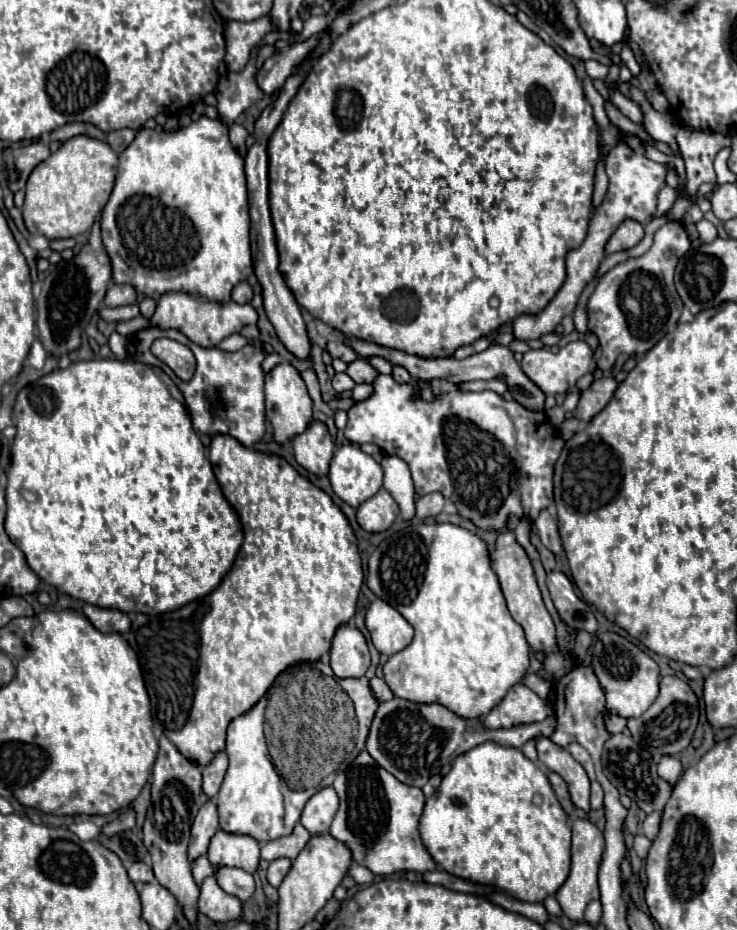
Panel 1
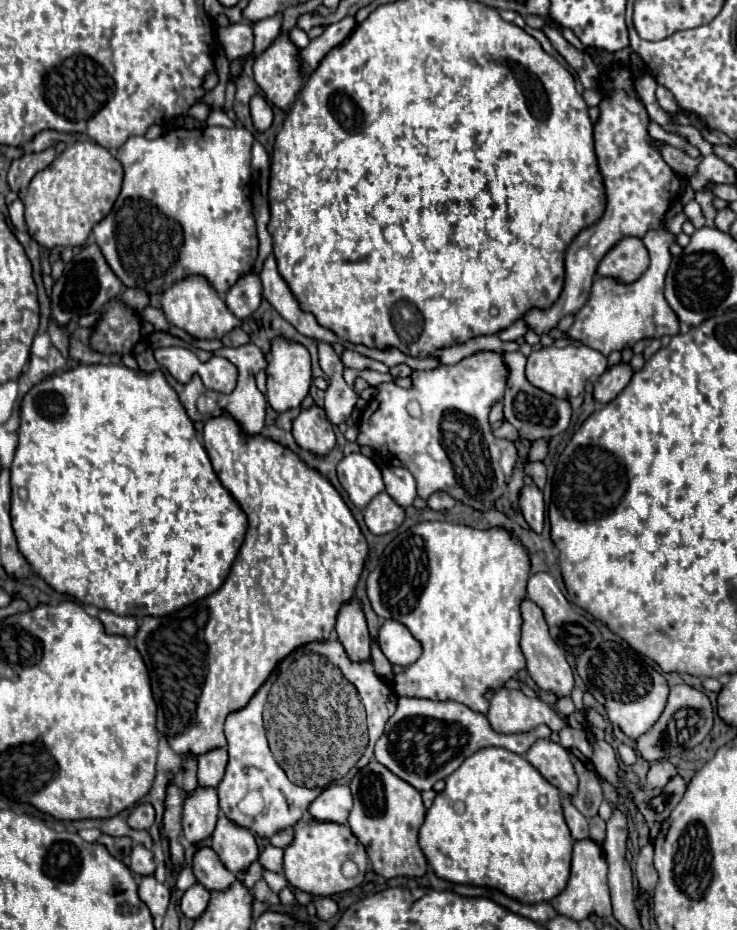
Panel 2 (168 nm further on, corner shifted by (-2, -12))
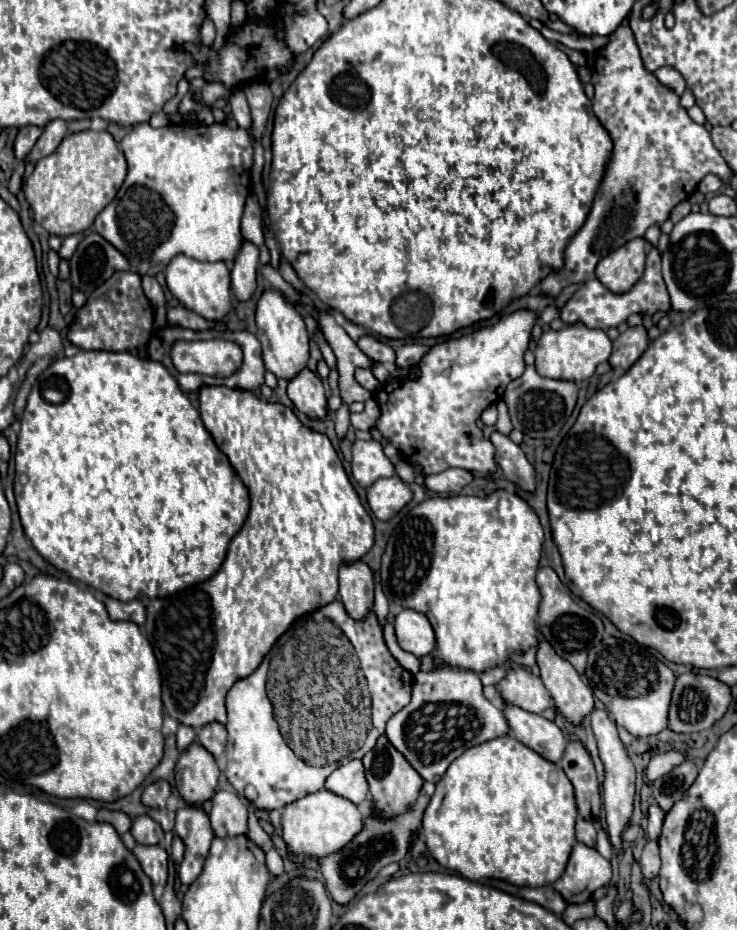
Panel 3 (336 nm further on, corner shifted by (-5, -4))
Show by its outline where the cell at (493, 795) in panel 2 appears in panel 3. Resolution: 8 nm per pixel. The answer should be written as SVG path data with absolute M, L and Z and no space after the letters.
M507 734L473 746L451 762L437 782L435 794L423 816L421 832L431 856L441 866L455 870L469 880L497 878L517 886L547 886L563 874L571 848L577 842L577 816L573 784L563 768Z

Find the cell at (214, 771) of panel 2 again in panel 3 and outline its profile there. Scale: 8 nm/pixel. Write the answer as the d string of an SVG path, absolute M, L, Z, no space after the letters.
M211 722L205 724L201 730L197 730L197 740L199 744L203 744L215 758L219 758L223 754L225 742L227 742L227 730L223 724L219 722Z

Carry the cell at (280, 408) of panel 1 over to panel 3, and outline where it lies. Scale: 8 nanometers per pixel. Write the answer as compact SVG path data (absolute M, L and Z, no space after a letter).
M263 290L257 302L257 338L263 346L263 362L265 368L271 370L277 378L293 378L301 368L305 368L309 360L309 332L305 328L303 316L299 310L285 300L279 290Z

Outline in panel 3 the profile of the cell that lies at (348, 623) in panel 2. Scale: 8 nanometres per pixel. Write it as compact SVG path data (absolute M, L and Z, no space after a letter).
M363 562L339 566L339 598L353 618L365 618L373 606L373 572Z

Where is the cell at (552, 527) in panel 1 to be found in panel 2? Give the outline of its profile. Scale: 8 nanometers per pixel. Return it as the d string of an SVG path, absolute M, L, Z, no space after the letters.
M532 484L532 486L524 486L522 494L520 494L520 508L522 508L522 516L526 518L528 526L540 534L544 528L544 500L542 500L542 492Z

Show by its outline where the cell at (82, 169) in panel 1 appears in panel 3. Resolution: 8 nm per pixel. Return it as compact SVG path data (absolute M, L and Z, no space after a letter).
M83 130L83 132L73 132L63 138L59 148L51 154L45 156L35 164L33 174L27 178L25 186L25 196L27 202L33 210L33 218L37 224L41 224L49 234L55 236L69 236L69 234L79 234L85 232L87 228L93 226L95 216L115 198L119 186L123 184L127 174L127 162L123 152L117 148L113 136L109 132L93 132L93 130Z

